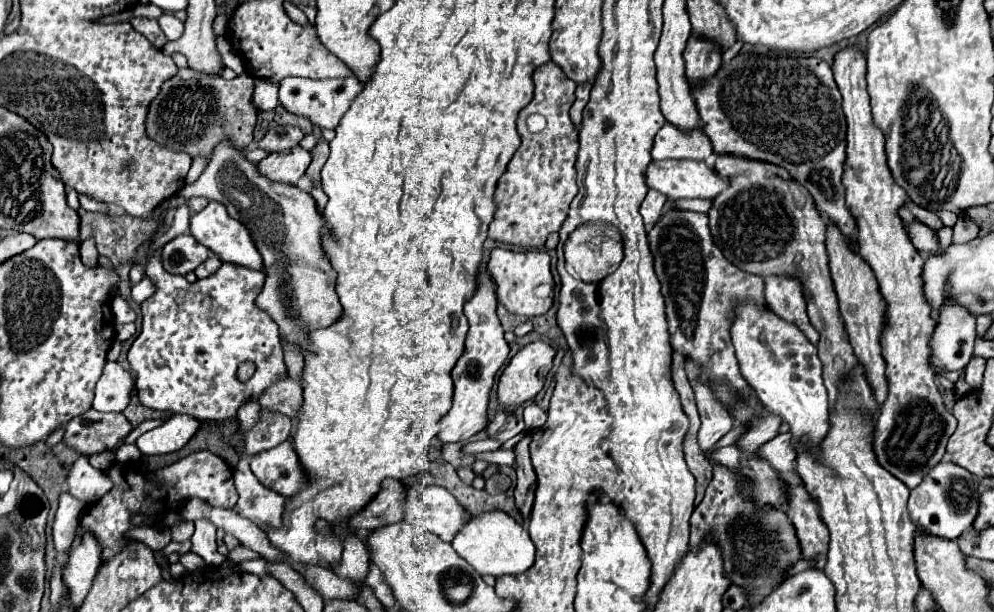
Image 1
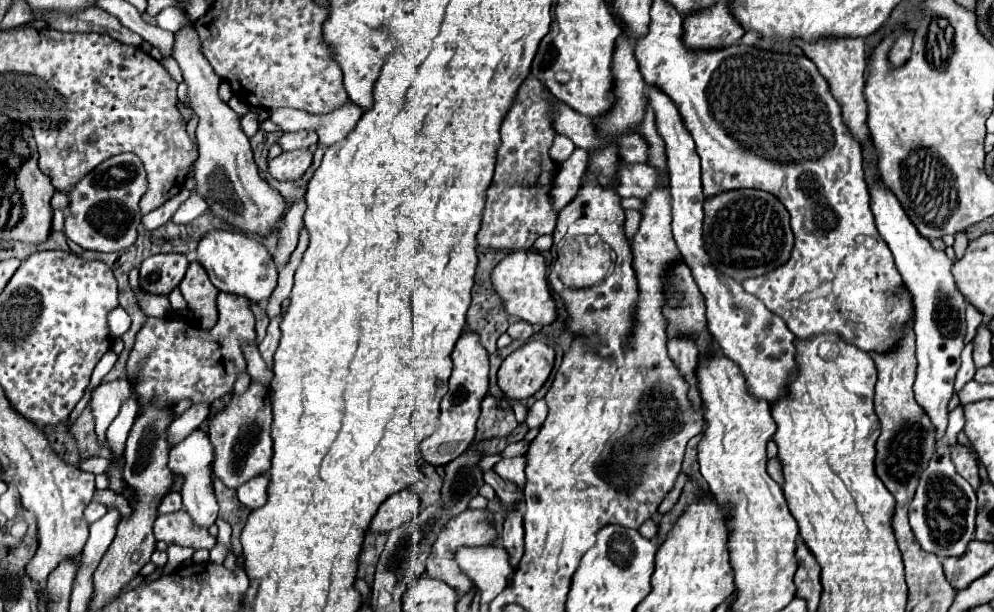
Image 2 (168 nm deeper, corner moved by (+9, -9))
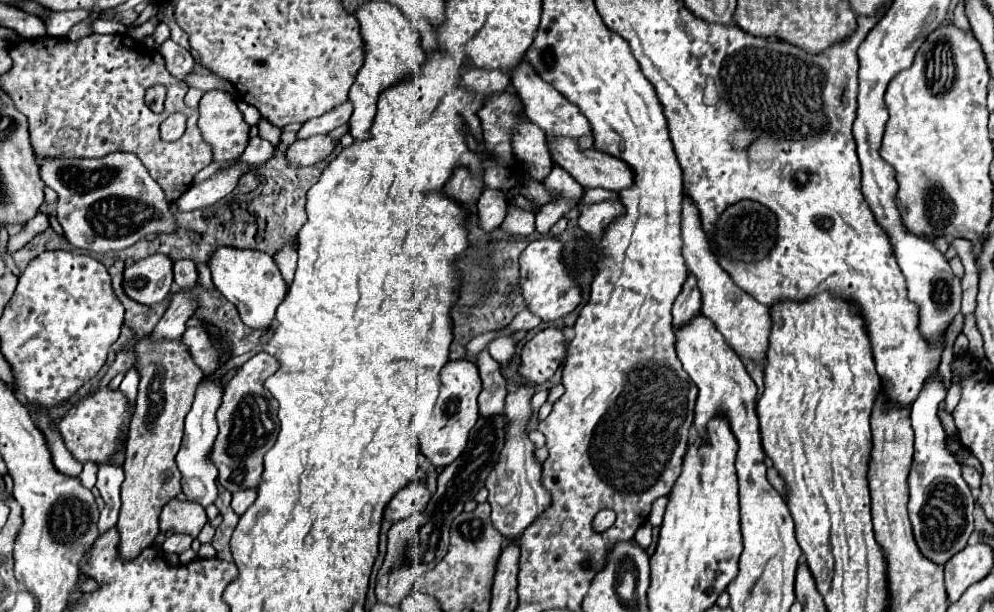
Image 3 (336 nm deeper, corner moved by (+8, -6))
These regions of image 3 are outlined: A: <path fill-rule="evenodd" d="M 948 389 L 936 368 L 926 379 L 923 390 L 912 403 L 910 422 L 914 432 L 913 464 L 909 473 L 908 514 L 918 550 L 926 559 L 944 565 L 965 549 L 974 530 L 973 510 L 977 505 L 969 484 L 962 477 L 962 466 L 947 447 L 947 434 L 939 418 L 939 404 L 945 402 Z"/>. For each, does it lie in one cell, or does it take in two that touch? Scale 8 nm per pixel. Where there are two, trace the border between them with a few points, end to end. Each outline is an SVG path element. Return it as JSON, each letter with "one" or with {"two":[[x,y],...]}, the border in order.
{"A":"one"}

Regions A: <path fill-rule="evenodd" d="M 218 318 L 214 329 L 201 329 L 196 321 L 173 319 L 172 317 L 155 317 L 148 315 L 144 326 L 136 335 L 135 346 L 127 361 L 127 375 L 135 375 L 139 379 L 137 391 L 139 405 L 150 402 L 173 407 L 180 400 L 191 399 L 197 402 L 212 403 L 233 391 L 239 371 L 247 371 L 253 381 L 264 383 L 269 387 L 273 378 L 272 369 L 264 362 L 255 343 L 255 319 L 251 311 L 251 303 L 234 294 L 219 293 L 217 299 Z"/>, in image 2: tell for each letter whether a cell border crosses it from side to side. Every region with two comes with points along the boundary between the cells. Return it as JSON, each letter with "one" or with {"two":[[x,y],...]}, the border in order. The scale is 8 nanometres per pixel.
{"A":{"two":[[255,344],[244,342],[240,346],[247,370]]}}

